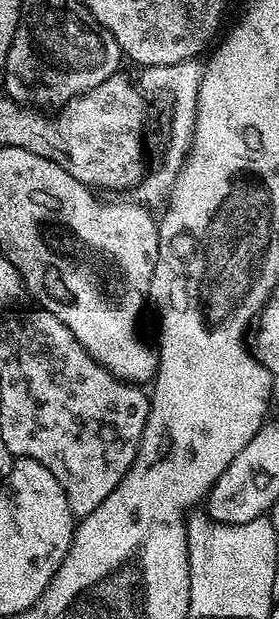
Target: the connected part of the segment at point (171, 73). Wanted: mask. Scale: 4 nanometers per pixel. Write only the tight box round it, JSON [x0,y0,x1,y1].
[138,59,204,198]

